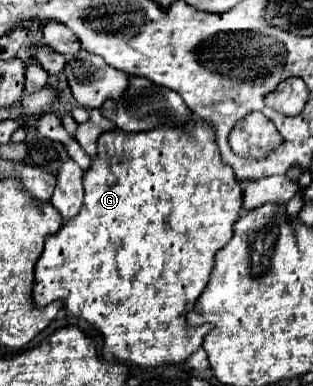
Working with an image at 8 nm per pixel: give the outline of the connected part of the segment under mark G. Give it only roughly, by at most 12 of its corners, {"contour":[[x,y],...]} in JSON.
{"contour":[[201,118],[99,138],[47,238],[105,360],[183,364],[243,188]]}

